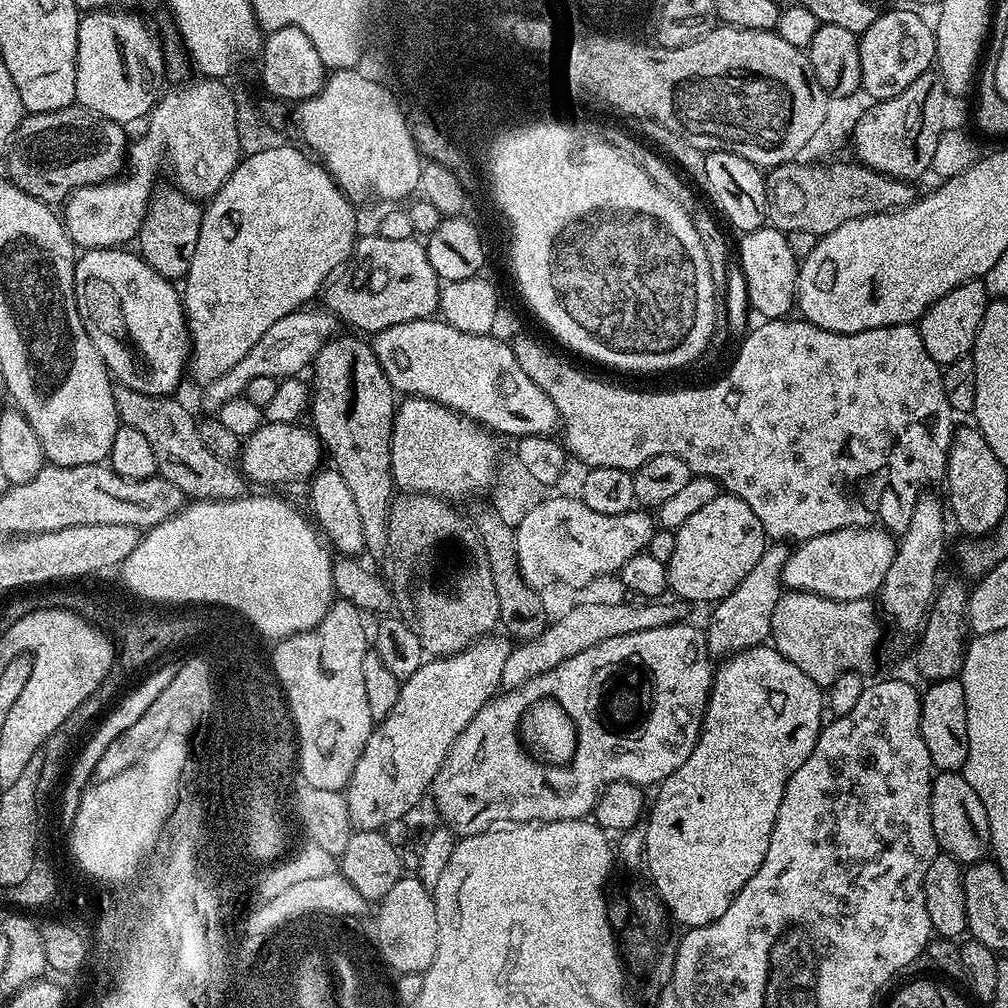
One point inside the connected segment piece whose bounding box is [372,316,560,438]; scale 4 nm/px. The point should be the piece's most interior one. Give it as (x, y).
(479, 376)

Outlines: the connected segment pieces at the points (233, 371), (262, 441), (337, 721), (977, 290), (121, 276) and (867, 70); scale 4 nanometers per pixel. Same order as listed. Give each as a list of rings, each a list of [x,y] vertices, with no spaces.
[[[327,310],[308,311],[291,312],[286,314],[286,318],[278,318],[278,322],[274,322],[274,326],[270,326],[270,330],[266,330],[262,338],[258,338],[254,350],[250,350],[246,358],[241,358],[234,366],[230,366],[230,370],[226,370],[222,378],[214,378],[214,382],[203,385],[204,408],[208,411],[205,413],[219,413],[220,408],[226,406],[226,402],[230,402],[230,398],[244,395],[246,386],[250,386],[250,381],[254,378],[265,376],[279,381],[281,378],[300,376],[303,368],[307,364],[309,367],[315,361],[322,346],[333,339],[338,332],[336,329],[338,320],[333,313]]]
[[[303,423],[295,424],[261,424],[254,434],[250,434],[243,441],[240,454],[238,457],[238,468],[245,480],[256,484],[292,484],[295,480],[307,481],[316,475],[321,467],[320,454],[322,456],[322,445],[319,436],[311,427],[303,428]]]
[[[336,598],[318,626],[286,636],[273,647],[276,649],[272,652],[270,664],[280,668],[280,676],[284,676],[284,686],[288,688],[284,697],[292,696],[292,704],[288,708],[296,724],[298,772],[304,775],[303,783],[309,788],[335,792],[347,789],[356,759],[362,754],[374,727],[370,705],[366,702],[366,681],[362,679],[362,658],[370,648],[363,619],[360,609],[349,600]]]
[[[983,279],[968,280],[962,286],[950,290],[950,294],[938,298],[938,302],[925,310],[918,321],[920,337],[926,346],[926,354],[930,354],[936,364],[943,366],[971,353],[989,299],[990,293]]]
[[[123,247],[118,248],[93,248],[85,251],[76,262],[76,305],[80,311],[82,322],[86,326],[86,334],[90,334],[90,342],[98,350],[98,354],[104,360],[109,373],[123,387],[130,390],[138,390],[142,394],[151,396],[172,396],[175,388],[179,386],[180,379],[186,376],[186,369],[190,364],[190,337],[188,334],[188,319],[184,317],[184,302],[177,285],[173,281],[167,280],[162,274],[158,274],[150,265],[141,258],[135,251],[124,252]]]
[[[896,8],[893,12],[881,11],[876,20],[858,36],[860,42],[860,88],[866,95],[872,96],[873,101],[893,100],[898,94],[902,94],[923,72],[933,67],[936,58],[936,34],[931,23],[928,24],[916,12],[908,8]]]

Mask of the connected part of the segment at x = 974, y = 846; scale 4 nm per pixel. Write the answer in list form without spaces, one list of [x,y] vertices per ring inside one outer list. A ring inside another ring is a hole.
[[[937,771],[933,775],[930,790],[930,818],[934,822],[937,849],[943,855],[953,856],[964,866],[977,864],[979,860],[983,860],[989,855],[992,839],[990,838],[990,822],[986,818],[986,806],[982,806],[982,798],[978,798],[978,794],[974,794],[970,782],[966,782],[966,778],[959,771]]]

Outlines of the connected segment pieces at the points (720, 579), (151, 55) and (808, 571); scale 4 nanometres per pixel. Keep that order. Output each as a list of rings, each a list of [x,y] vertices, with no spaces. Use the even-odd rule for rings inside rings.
[[[721,494],[714,498],[714,502],[709,502],[707,506],[702,506],[702,510],[697,510],[691,518],[686,518],[682,526],[675,529],[676,541],[674,542],[674,555],[668,563],[668,586],[671,595],[681,601],[688,600],[709,600],[715,602],[726,598],[750,570],[754,570],[758,558],[762,558],[766,547],[766,537],[762,530],[762,522],[758,522],[758,517],[754,515],[754,510],[742,498]]]
[[[99,10],[89,11],[87,15],[80,21],[80,29],[78,30],[78,42],[76,43],[76,104],[82,108],[88,108],[94,114],[98,114],[102,118],[107,120],[113,120],[115,124],[123,124],[125,126],[131,126],[135,120],[143,121],[145,117],[151,113],[152,109],[156,107],[156,101],[161,95],[162,87],[160,83],[166,80],[166,57],[162,51],[159,43],[155,44],[152,41],[150,33],[144,29],[144,24],[136,16],[128,10]]]
[[[879,526],[843,528],[801,541],[788,555],[781,583],[789,591],[817,593],[838,601],[858,601],[873,597],[886,578],[894,560],[897,541]]]

